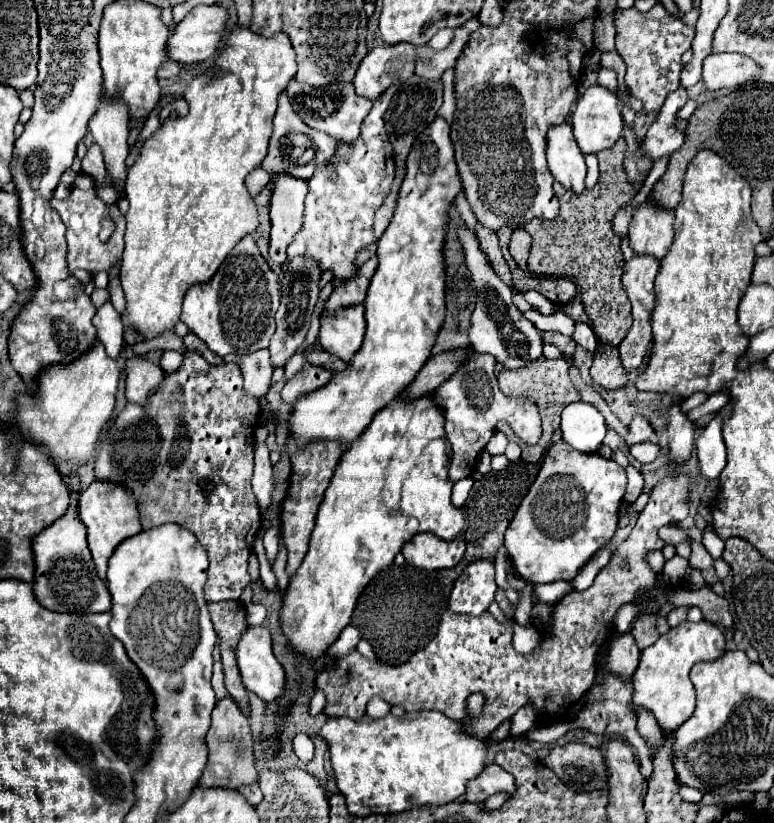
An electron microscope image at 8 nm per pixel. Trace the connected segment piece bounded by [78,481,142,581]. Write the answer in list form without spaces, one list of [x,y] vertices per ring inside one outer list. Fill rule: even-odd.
[[[92,481],[82,493],[80,493],[80,507],[78,507],[80,519],[88,529],[88,545],[96,563],[96,573],[102,581],[106,581],[106,569],[108,569],[108,559],[116,551],[116,547],[132,537],[138,535],[140,529],[140,519],[138,519],[138,509],[132,493],[128,493],[122,485],[112,485],[108,481]]]

